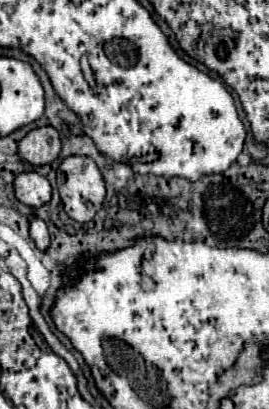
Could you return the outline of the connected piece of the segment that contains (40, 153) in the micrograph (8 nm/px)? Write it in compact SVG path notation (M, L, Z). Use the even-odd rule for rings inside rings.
M51 126L31 130L21 142L17 156L23 162L29 162L31 166L43 166L53 162L61 152L61 140L59 132Z

